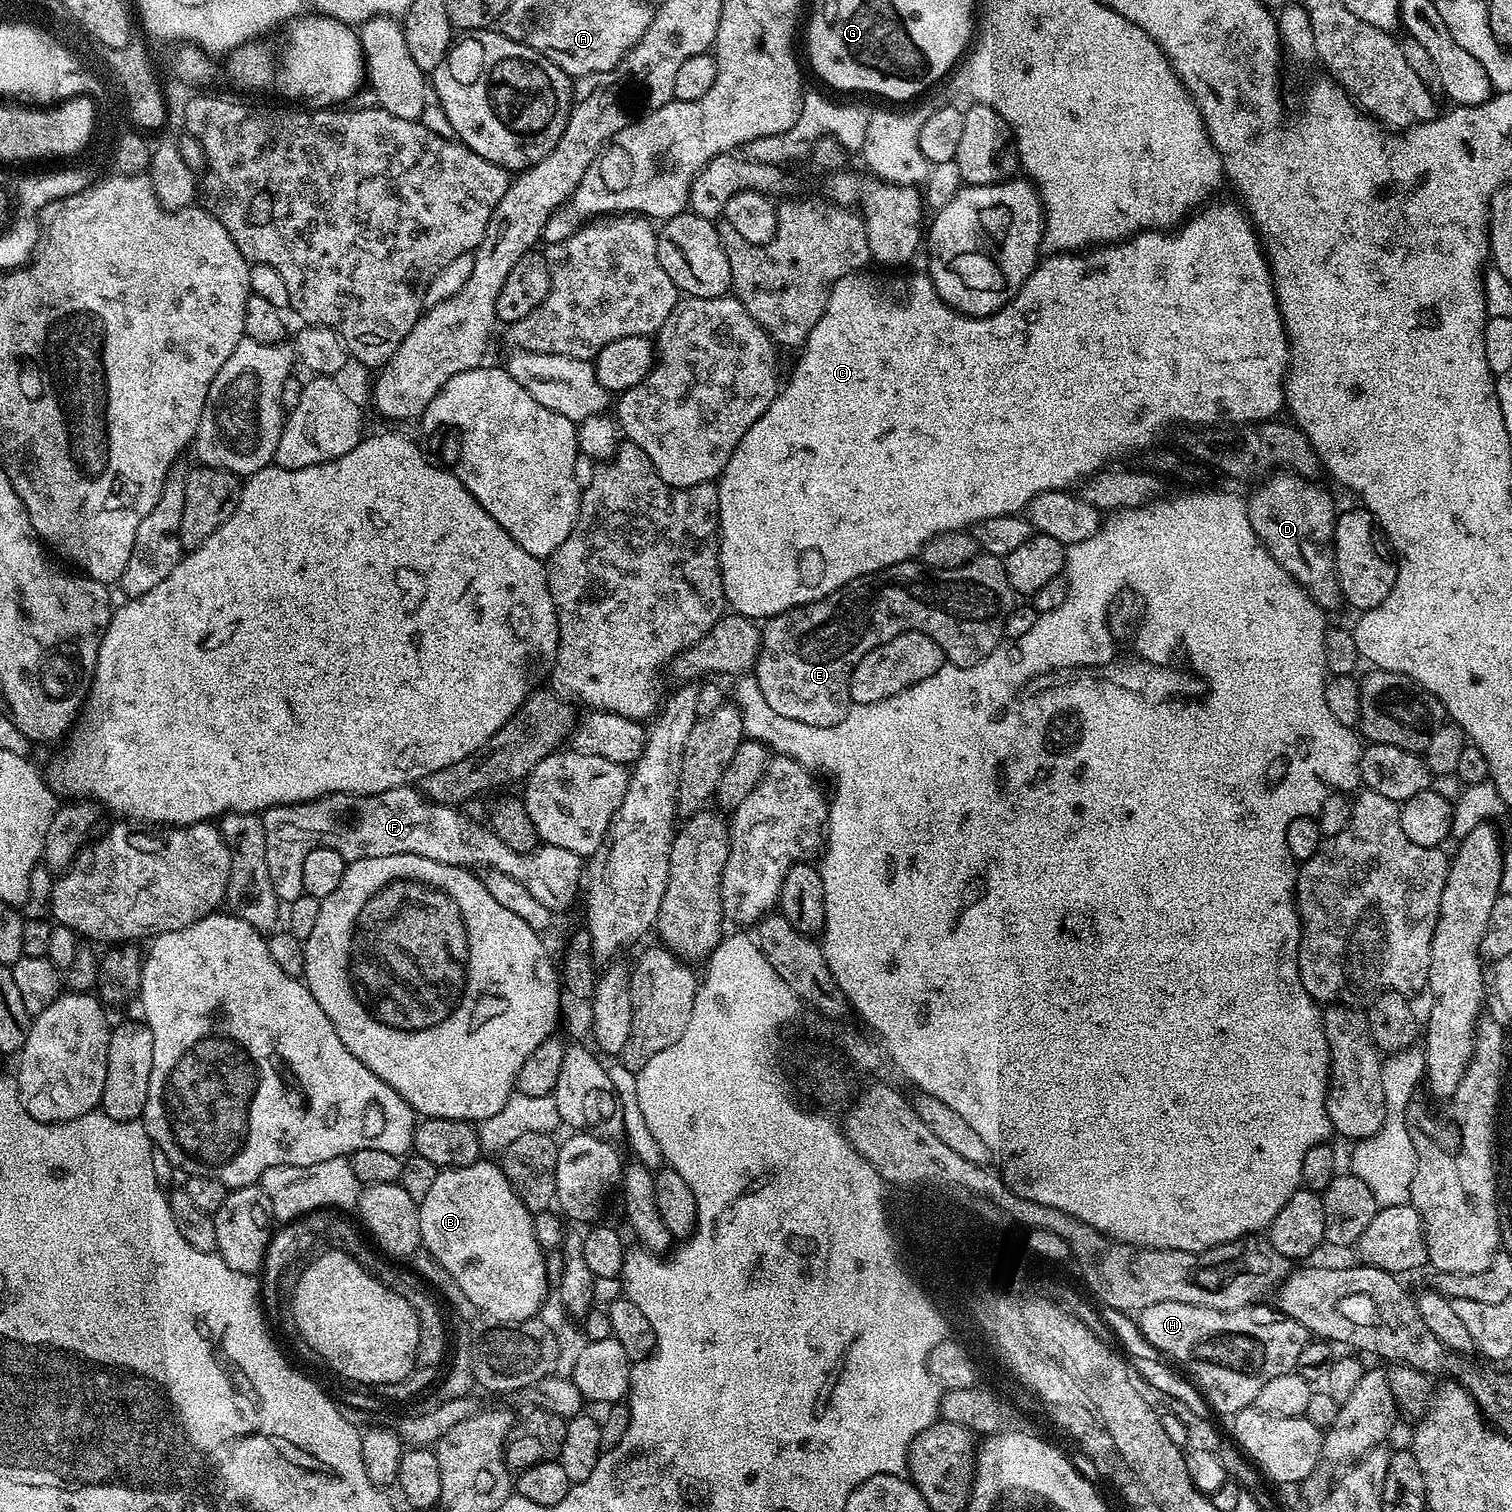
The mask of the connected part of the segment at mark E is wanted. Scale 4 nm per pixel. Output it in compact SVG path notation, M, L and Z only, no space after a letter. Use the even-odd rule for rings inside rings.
M977 554L973 560L969 560L967 564L954 570L925 568L923 563L917 562L915 559L903 560L902 563L884 568L880 572L869 572L866 576L851 580L846 586L842 586L834 594L825 596L822 600L804 604L801 608L793 608L791 612L783 612L780 616L771 617L762 628L760 656L756 659L754 675L762 690L762 696L766 698L766 702L770 702L770 707L777 714L782 714L782 718L794 718L794 722L806 722L806 726L818 726L819 728L834 726L838 722L842 722L842 718L846 718L849 708L853 705L850 698L850 674L867 652L874 650L882 642L890 642L890 638L903 632L921 632L934 638L934 642L938 642L938 646L944 651L947 663L957 664L959 668L969 668L986 659L995 648L1001 647L1002 641L1005 639L1004 627L1007 616L1011 614L1014 607L1012 599L1014 599L1014 593L1004 569L1004 560L1001 557Z

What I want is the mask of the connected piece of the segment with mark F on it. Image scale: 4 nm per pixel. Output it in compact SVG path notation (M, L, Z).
M412 786L391 788L373 796L330 792L327 796L301 804L265 808L262 819L262 858L270 870L274 894L284 906L304 895L302 862L306 862L306 854L315 848L338 850L338 854L349 862L359 862L362 858L418 854L437 864L457 864L459 868L471 869L476 866L472 864L485 864L485 869L506 874L526 886L526 890L554 914L570 907L579 892L581 895L582 877L586 872L582 857L570 850L562 850L562 846L544 844L535 850L515 852L506 846L502 838L498 838L491 827L483 828L459 807L435 804Z

